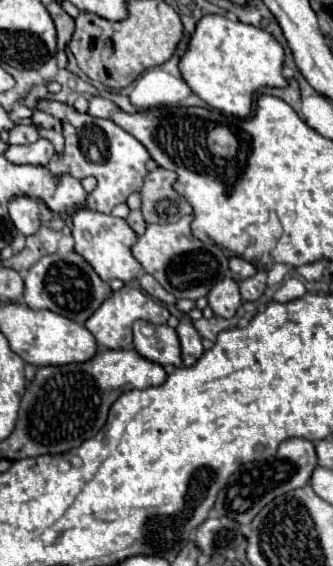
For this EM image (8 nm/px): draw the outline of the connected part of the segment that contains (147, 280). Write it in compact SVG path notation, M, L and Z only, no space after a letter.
M141 274L141 276L139 276L139 284L141 284L141 288L143 288L147 294L151 294L153 298L161 300L161 302L167 304L167 306L175 306L177 298L175 298L173 294L169 294L151 274Z

